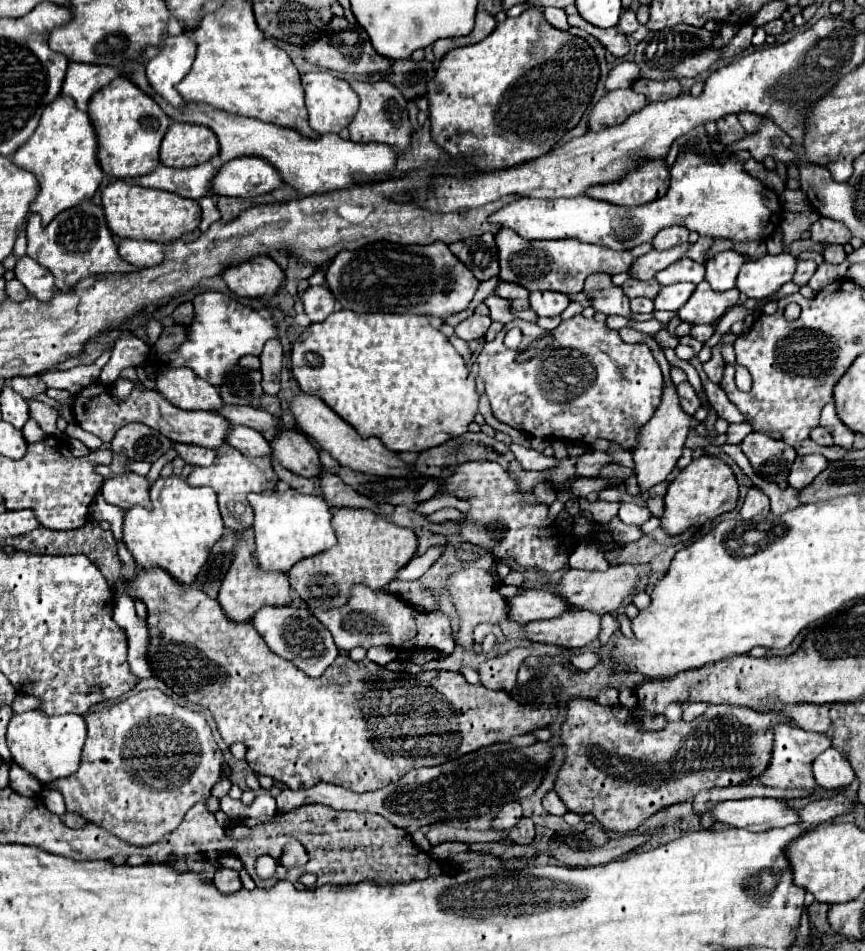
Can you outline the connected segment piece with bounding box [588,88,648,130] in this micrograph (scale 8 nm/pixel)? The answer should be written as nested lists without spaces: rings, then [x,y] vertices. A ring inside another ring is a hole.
[[[632,88],[612,90],[602,96],[594,106],[588,122],[590,130],[601,130],[603,127],[621,124],[630,114],[642,110],[646,104],[646,98],[642,98],[642,94],[636,94]]]

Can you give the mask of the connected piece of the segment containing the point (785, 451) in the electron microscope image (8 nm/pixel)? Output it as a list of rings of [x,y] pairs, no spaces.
[[[750,432],[742,440],[740,448],[750,460],[754,472],[768,482],[786,480],[796,458],[796,450],[792,446],[786,446],[782,440],[774,440],[756,432]]]

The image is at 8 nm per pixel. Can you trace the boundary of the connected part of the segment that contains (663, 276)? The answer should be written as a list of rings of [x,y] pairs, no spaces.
[[[680,258],[678,262],[670,264],[666,270],[656,274],[656,280],[666,286],[666,284],[674,284],[674,282],[692,282],[692,284],[700,284],[704,280],[704,266],[690,260],[690,258]]]

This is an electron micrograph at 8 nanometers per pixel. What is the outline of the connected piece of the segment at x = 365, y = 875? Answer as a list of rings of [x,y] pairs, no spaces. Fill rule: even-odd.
[[[202,800],[186,812],[182,824],[174,830],[174,834],[168,836],[168,840],[144,848],[144,854],[148,854],[150,864],[168,864],[176,872],[194,872],[202,876],[204,882],[212,882],[214,872],[222,868],[220,856],[232,854],[244,864],[244,870],[252,876],[258,888],[272,888],[280,880],[290,880],[296,886],[298,878],[306,872],[318,876],[316,886],[340,886],[340,882],[342,886],[346,886],[364,880],[372,880],[378,886],[394,886],[424,880],[432,872],[440,872],[440,864],[434,862],[428,852],[418,850],[406,830],[396,828],[386,818],[368,812],[334,810],[322,804],[308,804],[284,814],[276,814],[276,818],[272,818],[270,822],[246,820],[234,826],[220,826],[214,812],[208,810],[208,800]],[[288,840],[302,842],[310,856],[308,864],[300,868],[284,868],[280,864],[270,880],[260,880],[254,872],[254,860],[262,854],[272,854],[276,860],[280,860],[282,848]]]

